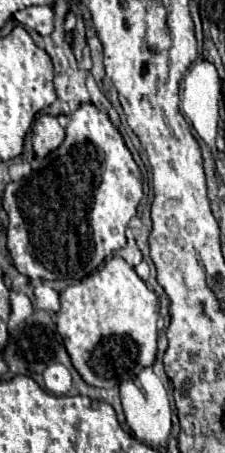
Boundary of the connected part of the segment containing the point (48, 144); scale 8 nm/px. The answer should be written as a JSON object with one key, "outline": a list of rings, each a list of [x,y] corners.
{"outline":[[[39,116],[31,132],[33,132],[33,138],[31,138],[33,150],[39,160],[45,158],[49,152],[57,150],[57,146],[61,146],[65,138],[65,130],[59,126],[55,116]]]}

